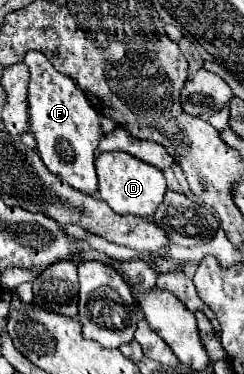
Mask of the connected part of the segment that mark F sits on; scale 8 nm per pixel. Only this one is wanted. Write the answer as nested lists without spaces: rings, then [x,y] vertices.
[[[30,50],[24,56],[24,64],[30,70],[28,84],[28,114],[30,114],[30,132],[36,138],[36,150],[44,166],[66,180],[72,188],[80,192],[96,192],[98,180],[94,170],[94,154],[98,140],[104,136],[100,126],[100,114],[92,108],[84,92],[68,78],[52,68],[42,52]]]

